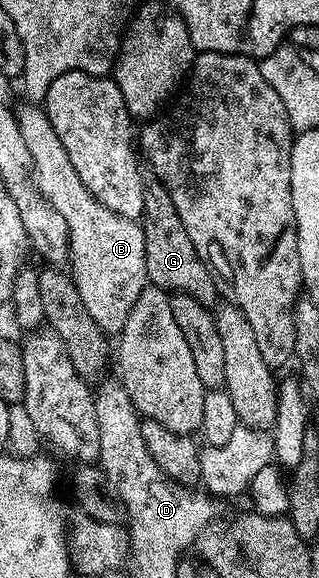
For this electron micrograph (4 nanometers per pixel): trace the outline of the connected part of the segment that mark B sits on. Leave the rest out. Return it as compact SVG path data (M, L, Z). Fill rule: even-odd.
M29 101L23 104L16 111L20 137L24 137L28 153L32 153L38 192L60 217L64 217L70 234L69 274L76 289L80 289L80 297L92 321L96 321L107 336L117 336L124 329L124 321L128 321L132 305L136 305L136 297L140 297L148 285L142 224L136 219L120 217L120 213L112 213L108 205L100 205L100 201L84 189L84 181L76 177L76 169L72 169L72 161L68 161L68 153L64 153L64 145L56 129L52 129L52 121L48 121L45 110Z

